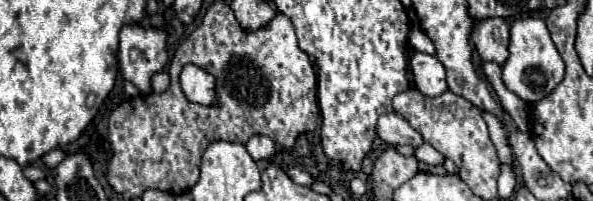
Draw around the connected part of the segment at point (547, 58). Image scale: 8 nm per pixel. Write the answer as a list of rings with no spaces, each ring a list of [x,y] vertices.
[[[537,18],[513,22],[509,40],[509,58],[503,66],[505,86],[511,92],[515,92],[523,102],[537,104],[541,98],[547,98],[557,88],[557,84],[563,80],[563,74],[565,74],[563,60],[549,36],[545,22]]]

